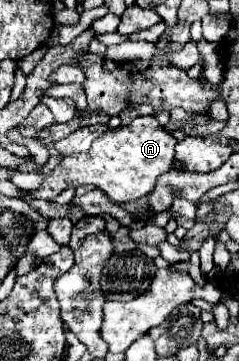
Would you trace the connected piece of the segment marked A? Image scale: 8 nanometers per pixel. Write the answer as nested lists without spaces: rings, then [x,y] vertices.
[[[154,115],[136,117],[130,125],[108,129],[106,133],[102,133],[92,143],[88,153],[62,157],[60,165],[50,175],[44,177],[40,189],[24,193],[34,199],[54,199],[68,183],[74,183],[74,187],[78,185],[98,187],[116,203],[136,201],[152,193],[156,187],[156,179],[172,169],[176,143],[178,141],[174,139],[174,135],[168,133]]]

